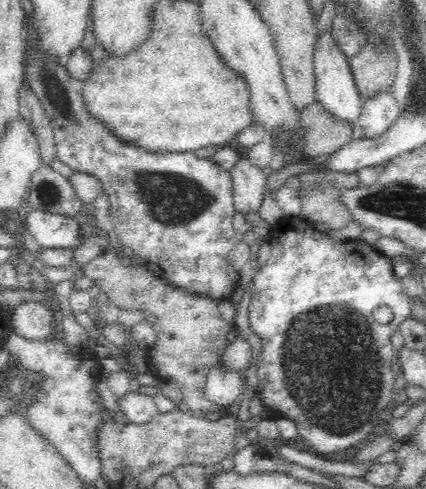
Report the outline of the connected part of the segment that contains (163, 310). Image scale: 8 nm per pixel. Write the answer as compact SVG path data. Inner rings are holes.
M105 249L82 269L82 274L99 284L115 306L121 310L141 310L144 320L156 327L157 340L149 356L153 372L180 388L189 409L204 412L213 408L204 393L206 376L209 368L222 358L229 344L227 332L234 326L219 314L218 301L179 291L155 277L142 264L125 266L111 249Z

